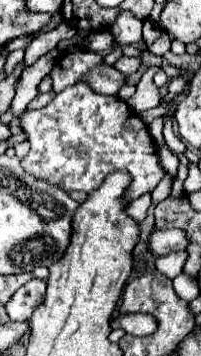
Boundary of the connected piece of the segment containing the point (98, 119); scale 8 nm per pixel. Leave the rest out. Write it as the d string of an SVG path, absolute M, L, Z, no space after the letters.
M76 83L66 87L62 93L44 107L36 111L26 111L22 117L22 129L28 133L30 153L22 159L22 167L38 179L46 179L52 185L58 185L64 191L84 191L90 193L100 187L104 177L116 169L128 171L132 175L132 185L126 191L126 199L132 201L144 193L152 193L154 187L164 177L160 157L154 147L154 139L148 133L148 127L140 117L136 117L130 107L112 95L94 93L86 83Z

